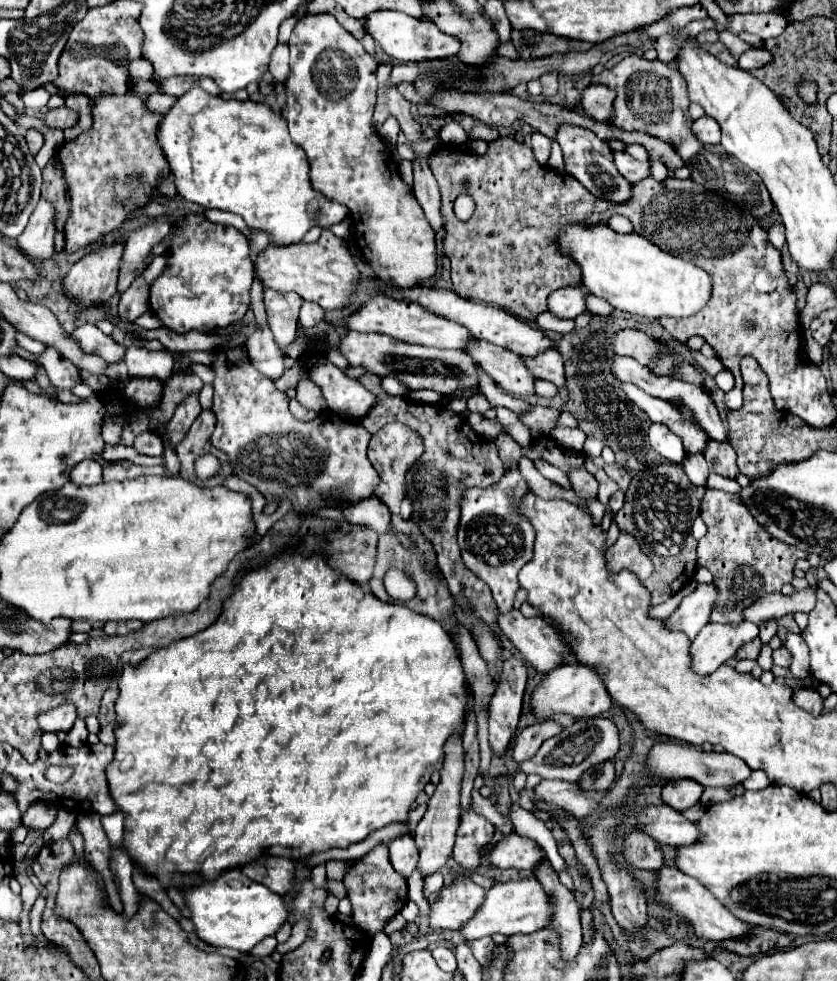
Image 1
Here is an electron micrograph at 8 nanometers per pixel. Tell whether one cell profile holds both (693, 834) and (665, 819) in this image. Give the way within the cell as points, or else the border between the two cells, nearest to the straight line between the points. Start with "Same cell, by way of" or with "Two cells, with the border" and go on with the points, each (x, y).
Same cell, by way of (679, 832)

